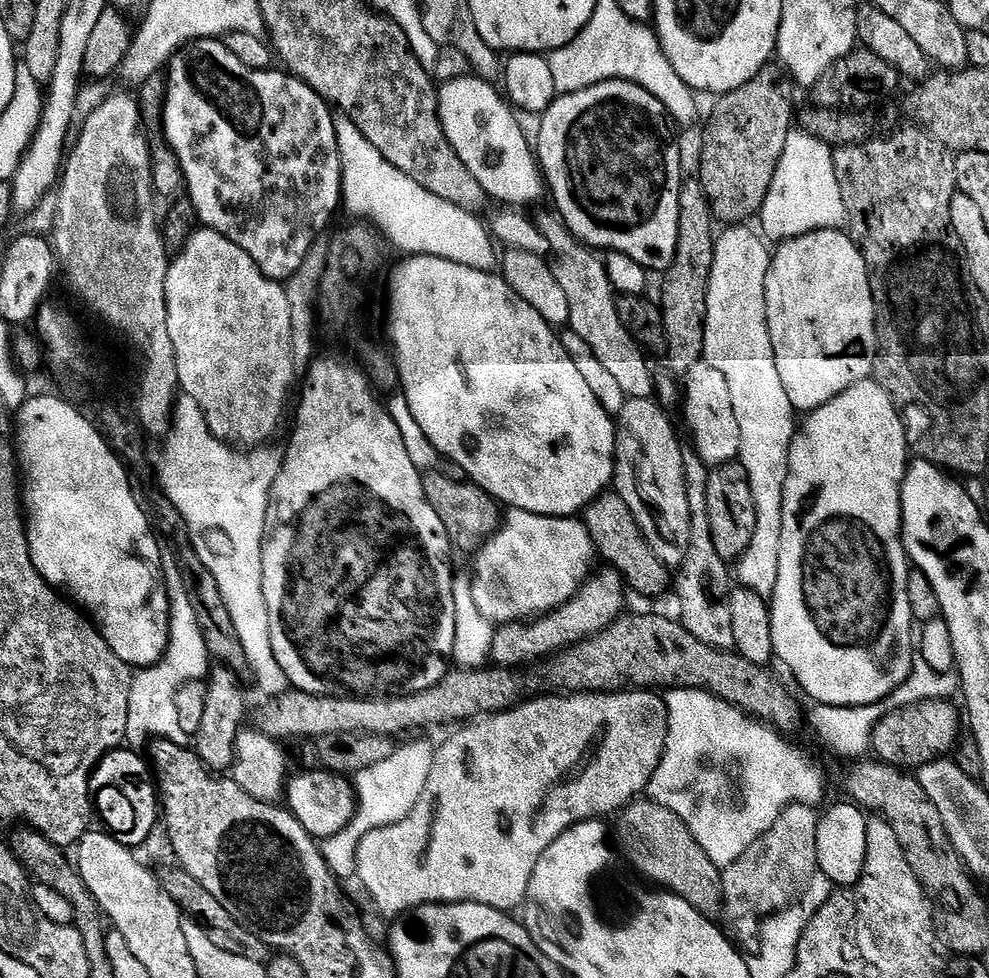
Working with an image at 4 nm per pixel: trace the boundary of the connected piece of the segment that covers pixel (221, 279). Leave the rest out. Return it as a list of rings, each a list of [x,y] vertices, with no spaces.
[[[201,227],[192,233],[184,248],[169,263],[164,289],[166,290],[170,342],[174,342],[174,354],[180,379],[179,391],[185,396],[194,398],[194,402],[198,402],[198,406],[203,410],[204,418],[208,422],[208,428],[225,444],[243,446],[245,449],[267,445],[271,441],[268,439],[279,430],[280,423],[284,420],[284,407],[288,404],[288,391],[292,388],[292,375],[297,373],[292,361],[290,302],[286,302],[284,284],[278,280],[268,280],[266,274],[262,274],[262,270],[258,270],[254,258],[250,258],[250,254],[246,254],[246,250],[234,246],[234,242],[230,242],[230,238],[218,234],[213,228]]]

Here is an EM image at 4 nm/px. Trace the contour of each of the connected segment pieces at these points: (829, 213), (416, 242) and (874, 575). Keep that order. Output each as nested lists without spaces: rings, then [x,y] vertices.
[[[799,130],[789,132],[766,194],[766,202],[758,213],[758,221],[764,227],[763,235],[769,241],[792,240],[814,230],[840,228],[845,223],[846,206],[834,174],[832,154],[833,149],[818,138]]]
[[[342,115],[335,117],[336,137],[338,138],[338,154],[340,155],[340,173],[342,182],[340,190],[342,193],[342,208],[349,212],[350,217],[360,222],[367,222],[380,234],[388,244],[392,243],[398,251],[404,252],[408,256],[433,256],[434,258],[446,258],[450,262],[458,262],[458,266],[470,266],[474,270],[483,272],[493,271],[498,264],[498,252],[492,245],[492,240],[488,237],[488,232],[484,229],[481,217],[475,212],[467,212],[458,206],[448,204],[442,198],[430,194],[430,190],[425,190],[423,186],[418,186],[414,178],[406,178],[402,170],[390,166],[370,142],[350,122]]]
[[[872,378],[807,413],[792,439],[782,502],[778,582],[770,597],[772,633],[775,659],[792,671],[816,704],[839,708],[877,704],[898,690],[912,672],[914,621],[906,595],[910,561],[900,531],[900,491],[909,463],[900,409]]]

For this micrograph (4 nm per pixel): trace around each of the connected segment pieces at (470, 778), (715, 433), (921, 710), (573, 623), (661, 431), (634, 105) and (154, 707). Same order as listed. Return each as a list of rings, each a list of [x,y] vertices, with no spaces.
[[[652,690],[544,694],[539,698],[521,702],[506,712],[497,712],[475,722],[465,723],[456,731],[460,730],[461,732],[454,733],[441,748],[435,749],[430,778],[426,778],[426,790],[422,790],[422,798],[418,798],[414,810],[410,810],[410,814],[406,814],[402,822],[366,834],[366,838],[362,838],[358,846],[356,876],[364,883],[369,898],[376,903],[377,910],[384,916],[400,918],[403,917],[400,916],[403,912],[415,913],[423,904],[481,904],[506,913],[511,913],[512,908],[519,909],[528,897],[534,866],[538,866],[542,854],[546,854],[546,850],[561,834],[587,820],[608,818],[611,812],[619,813],[647,789],[650,778],[654,778],[654,770],[658,770],[658,762],[662,762],[662,754],[666,750],[668,706],[665,697]]]
[[[698,363],[687,376],[683,377],[684,384],[684,420],[692,431],[691,447],[709,466],[731,464],[740,454],[740,431],[738,418],[734,414],[734,402],[730,398],[730,386],[722,373],[714,370],[714,366]]]
[[[951,699],[923,700],[887,712],[872,731],[871,751],[875,759],[885,764],[893,764],[895,768],[919,770],[923,764],[929,764],[931,760],[947,757],[962,740],[962,712],[952,703]]]
[[[604,566],[601,569],[601,572],[593,571],[581,584],[580,589],[553,612],[547,612],[546,615],[527,622],[499,625],[492,633],[491,663],[501,668],[515,669],[535,665],[547,657],[556,655],[557,652],[563,652],[579,640],[596,635],[603,628],[612,625],[615,620],[619,620],[625,611],[624,578],[611,566]]]
[[[625,399],[616,421],[616,475],[614,491],[630,506],[630,514],[638,522],[650,550],[669,570],[679,569],[686,558],[686,546],[690,546],[690,506],[686,502],[686,478],[684,477],[684,450],[676,437],[676,428],[672,420],[656,405],[655,399]]]
[[[607,80],[601,84],[590,86],[586,90],[577,92],[565,92],[557,95],[555,102],[542,113],[542,130],[534,142],[534,155],[538,161],[538,167],[542,173],[543,183],[552,191],[552,200],[556,203],[555,211],[558,213],[564,225],[571,230],[581,244],[593,249],[607,250],[608,252],[621,252],[626,258],[634,258],[649,273],[663,274],[674,262],[674,254],[678,244],[678,194],[682,183],[680,176],[680,152],[671,144],[672,136],[668,133],[667,124],[670,117],[664,111],[662,102],[654,98],[642,86],[631,84],[625,80]]]
[[[175,559],[164,562],[164,579],[168,586],[168,605],[170,606],[170,630],[168,631],[168,650],[157,664],[139,669],[132,677],[130,686],[130,714],[128,715],[127,743],[140,750],[153,738],[169,740],[175,744],[187,745],[190,737],[182,730],[178,720],[176,696],[184,684],[191,680],[204,680],[209,675],[210,657],[208,647],[194,622],[194,610],[190,610],[190,598],[186,598],[186,586],[182,586],[182,574]]]

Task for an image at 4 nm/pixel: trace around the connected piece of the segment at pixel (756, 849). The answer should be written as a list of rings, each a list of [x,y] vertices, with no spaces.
[[[790,804],[778,818],[778,822],[774,822],[774,826],[770,830],[766,830],[766,834],[762,834],[762,838],[758,838],[758,842],[754,842],[754,846],[750,846],[750,850],[746,850],[746,854],[742,854],[742,858],[738,858],[738,862],[734,862],[729,868],[723,869],[722,872],[722,890],[724,891],[724,911],[722,913],[722,924],[726,929],[727,935],[731,937],[737,945],[749,946],[755,945],[760,938],[760,926],[768,917],[773,916],[775,912],[780,912],[784,908],[789,908],[792,904],[800,899],[800,895],[806,890],[806,886],[816,876],[818,867],[816,855],[818,854],[818,828],[820,816],[817,809],[811,804]]]

